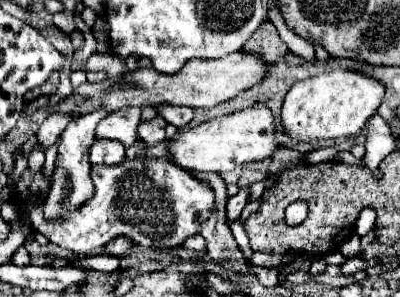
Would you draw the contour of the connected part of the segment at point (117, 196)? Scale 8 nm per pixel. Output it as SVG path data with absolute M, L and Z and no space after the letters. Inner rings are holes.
M145 158L125 160L119 166L93 166L91 178L95 196L63 222L49 222L43 218L43 204L37 204L37 198L51 186L51 180L45 182L43 172L33 174L27 168L17 184L17 194L23 198L21 210L25 210L33 230L41 232L49 242L79 254L93 254L117 236L129 236L139 246L177 248L183 246L189 236L199 234L199 226L213 212L215 192L211 186L169 160Z

